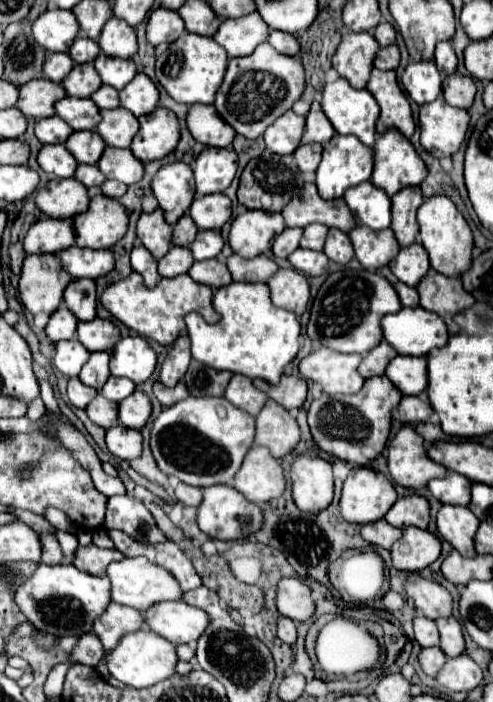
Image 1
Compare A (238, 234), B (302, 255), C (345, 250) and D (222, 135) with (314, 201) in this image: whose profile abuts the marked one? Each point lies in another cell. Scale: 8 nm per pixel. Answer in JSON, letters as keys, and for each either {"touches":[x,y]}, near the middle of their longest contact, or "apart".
{"A":{"touches":[283,219]},"B":"apart","C":{"touches":[339,228]},"D":"apart"}

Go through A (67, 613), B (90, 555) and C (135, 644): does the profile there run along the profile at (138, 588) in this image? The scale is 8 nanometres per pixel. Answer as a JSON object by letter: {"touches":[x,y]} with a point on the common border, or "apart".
{"A":{"touches":[110,586]},"B":{"touches":[112,562]},"C":"apart"}

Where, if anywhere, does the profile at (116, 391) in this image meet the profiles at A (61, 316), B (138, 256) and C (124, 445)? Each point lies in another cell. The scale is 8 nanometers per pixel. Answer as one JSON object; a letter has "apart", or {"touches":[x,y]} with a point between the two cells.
{"A":"apart","B":"apart","C":"apart"}

